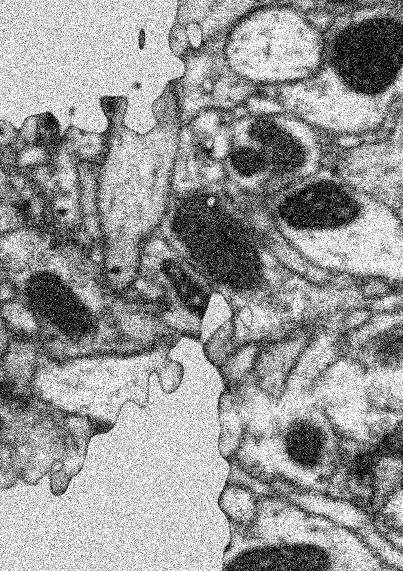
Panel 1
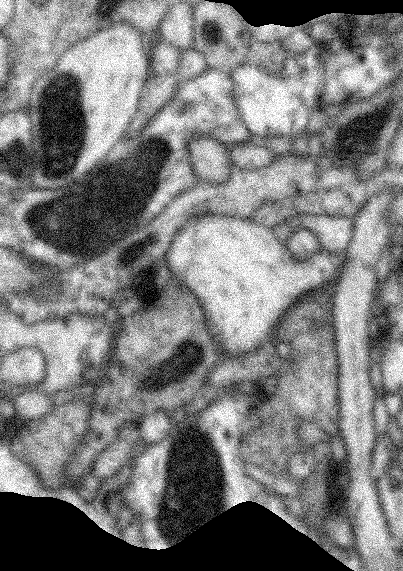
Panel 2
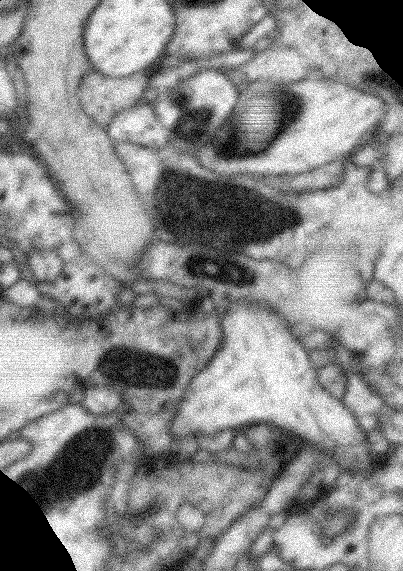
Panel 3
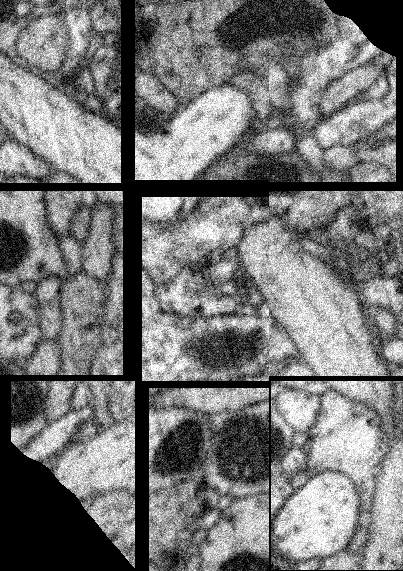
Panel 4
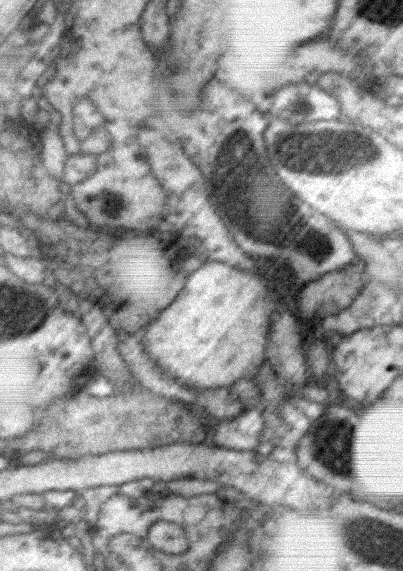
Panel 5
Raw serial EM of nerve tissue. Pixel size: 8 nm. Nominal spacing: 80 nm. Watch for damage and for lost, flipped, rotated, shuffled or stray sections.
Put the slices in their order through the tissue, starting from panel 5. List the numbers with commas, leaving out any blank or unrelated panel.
5, 2, 3, 1, 4

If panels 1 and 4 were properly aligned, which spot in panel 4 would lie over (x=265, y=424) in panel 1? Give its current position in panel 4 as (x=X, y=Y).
(x=40, y=226)

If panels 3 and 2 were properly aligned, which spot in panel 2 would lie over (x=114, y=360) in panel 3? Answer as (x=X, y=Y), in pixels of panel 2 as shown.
(x=140, y=381)

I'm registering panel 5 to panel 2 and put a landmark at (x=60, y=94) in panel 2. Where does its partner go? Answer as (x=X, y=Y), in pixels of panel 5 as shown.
(x=365, y=150)

